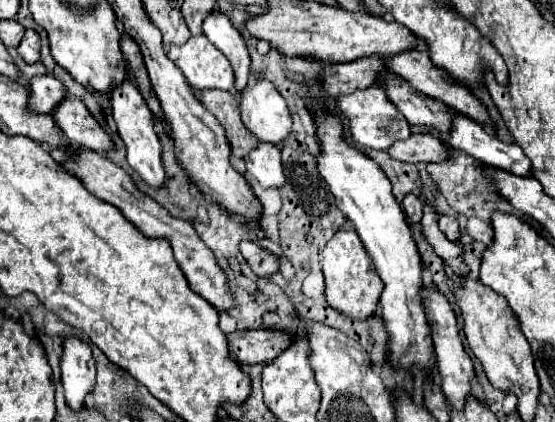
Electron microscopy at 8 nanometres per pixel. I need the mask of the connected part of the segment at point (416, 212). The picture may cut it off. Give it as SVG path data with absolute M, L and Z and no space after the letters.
M406 194L406 198L402 200L402 208L404 208L406 216L408 216L406 218L408 226L420 222L420 218L422 218L422 202L420 202L420 198L416 194Z

